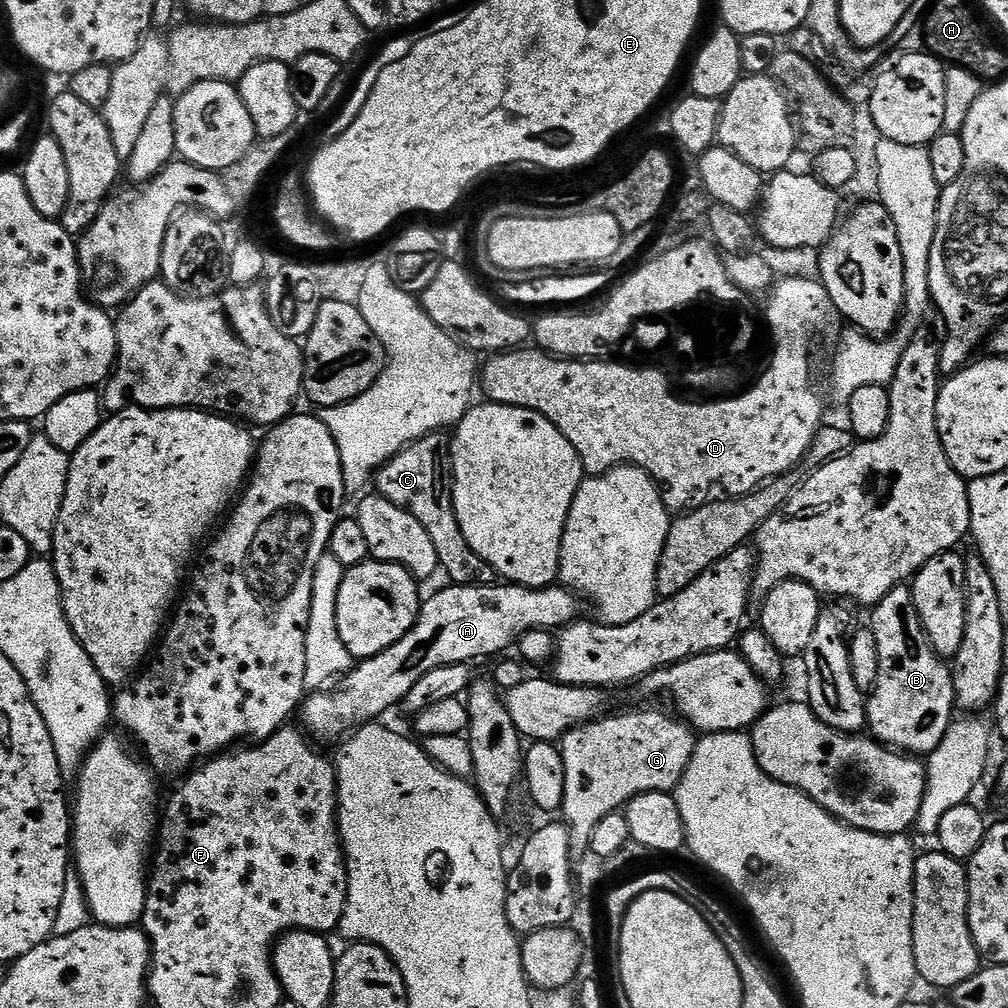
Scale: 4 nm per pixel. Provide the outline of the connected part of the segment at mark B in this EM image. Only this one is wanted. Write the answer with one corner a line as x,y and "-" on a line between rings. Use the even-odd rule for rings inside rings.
911,587
890,590
890,594
875,604
871,612
870,627
874,642
878,642
878,678
866,700
867,731
880,743
901,754
927,757
938,742
942,742
957,711
949,661
932,649
912,601

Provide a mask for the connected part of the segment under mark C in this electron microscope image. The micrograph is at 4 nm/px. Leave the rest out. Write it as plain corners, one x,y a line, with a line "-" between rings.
447,435
423,436
418,442
401,450
376,471
374,488
379,495
394,502
394,506
418,518
422,530
430,534
430,542
434,542
434,550
438,550
438,562
442,572
449,576
452,584
497,583
498,577
494,566
478,558
478,554
474,554
474,550
466,542
466,534
462,534
462,526
458,526
452,501
452,458

